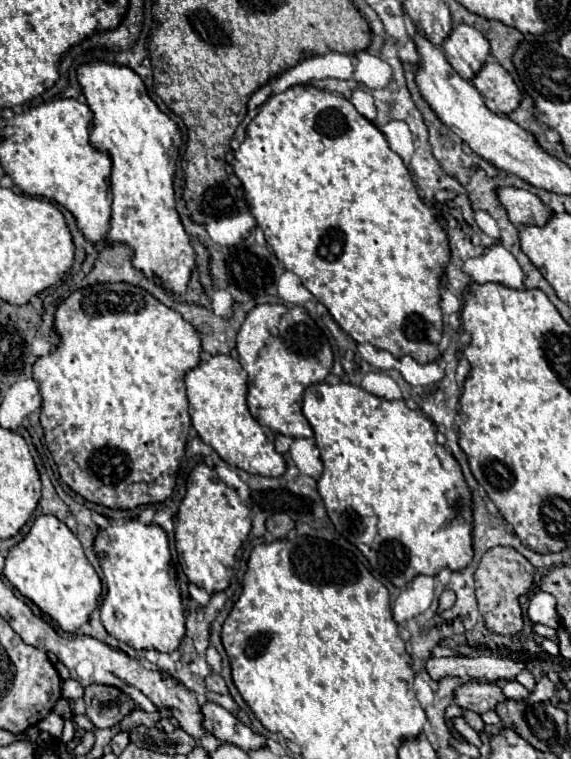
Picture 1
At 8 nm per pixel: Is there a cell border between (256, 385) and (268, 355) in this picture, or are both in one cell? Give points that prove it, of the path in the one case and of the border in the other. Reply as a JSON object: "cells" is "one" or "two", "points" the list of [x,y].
{"cells":"one","points":[[266,373]]}

